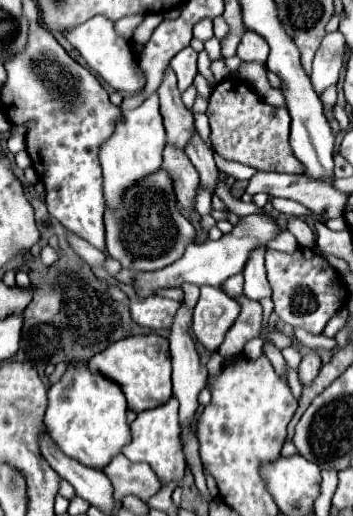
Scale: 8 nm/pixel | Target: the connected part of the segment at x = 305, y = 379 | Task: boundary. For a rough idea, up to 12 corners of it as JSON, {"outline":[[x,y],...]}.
{"outline":[[309,351],[299,365],[301,383],[311,383],[321,369],[317,351]]}

